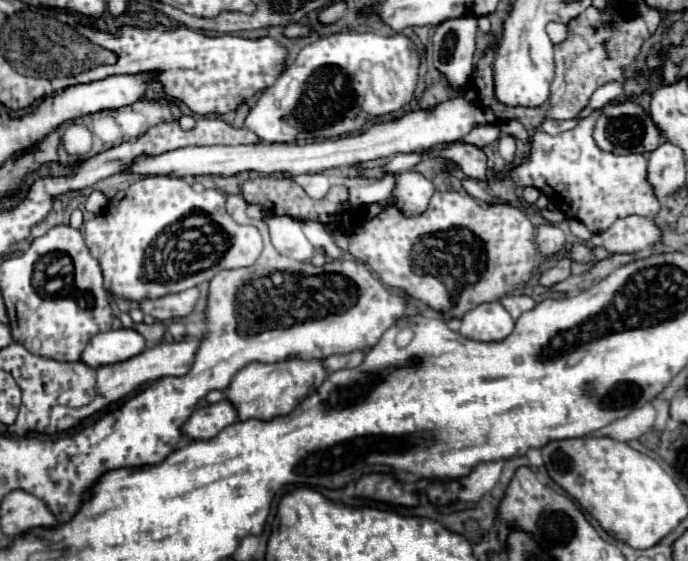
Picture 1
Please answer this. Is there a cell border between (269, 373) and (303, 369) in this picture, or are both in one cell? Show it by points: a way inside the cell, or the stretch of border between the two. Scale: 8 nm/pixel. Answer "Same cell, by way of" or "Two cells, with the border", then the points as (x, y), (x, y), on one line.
Same cell, by way of (271, 367)

